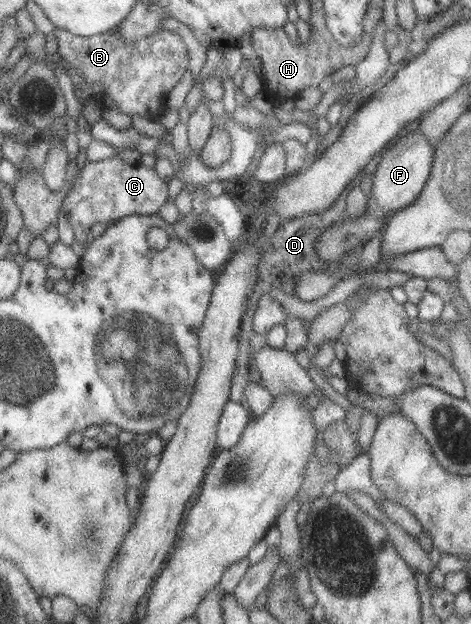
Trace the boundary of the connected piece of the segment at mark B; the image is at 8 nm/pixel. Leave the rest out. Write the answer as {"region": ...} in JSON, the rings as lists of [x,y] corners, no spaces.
{"region":[[[158,28],[144,39],[128,41],[114,35],[102,33],[89,37],[79,37],[69,32],[54,29],[58,53],[74,61],[77,74],[84,80],[84,87],[100,84],[99,94],[112,104],[112,109],[120,114],[155,120],[163,110],[166,92],[180,80],[185,72],[188,58],[184,43],[176,33]]]}

